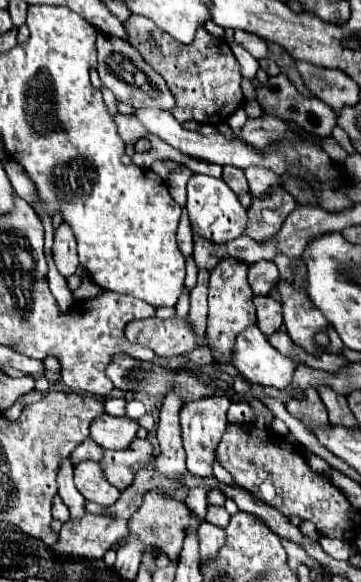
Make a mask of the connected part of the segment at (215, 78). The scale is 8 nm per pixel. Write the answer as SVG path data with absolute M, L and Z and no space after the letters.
M130 16L124 28L130 46L136 48L140 56L166 80L176 100L170 112L180 124L196 120L200 124L218 126L226 122L228 116L232 116L244 104L244 96L240 90L240 64L224 38L210 36L202 26L198 28L190 44L182 44L174 40L170 34L162 32L150 18L142 16Z

